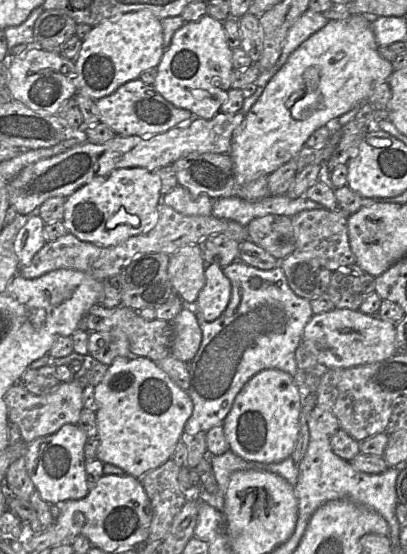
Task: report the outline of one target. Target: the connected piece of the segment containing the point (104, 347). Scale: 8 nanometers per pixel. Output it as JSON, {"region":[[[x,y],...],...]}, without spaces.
{"region":[[[120,329],[110,332],[90,332],[88,350],[93,358],[107,366],[117,357],[138,357],[130,351],[128,337]]]}

